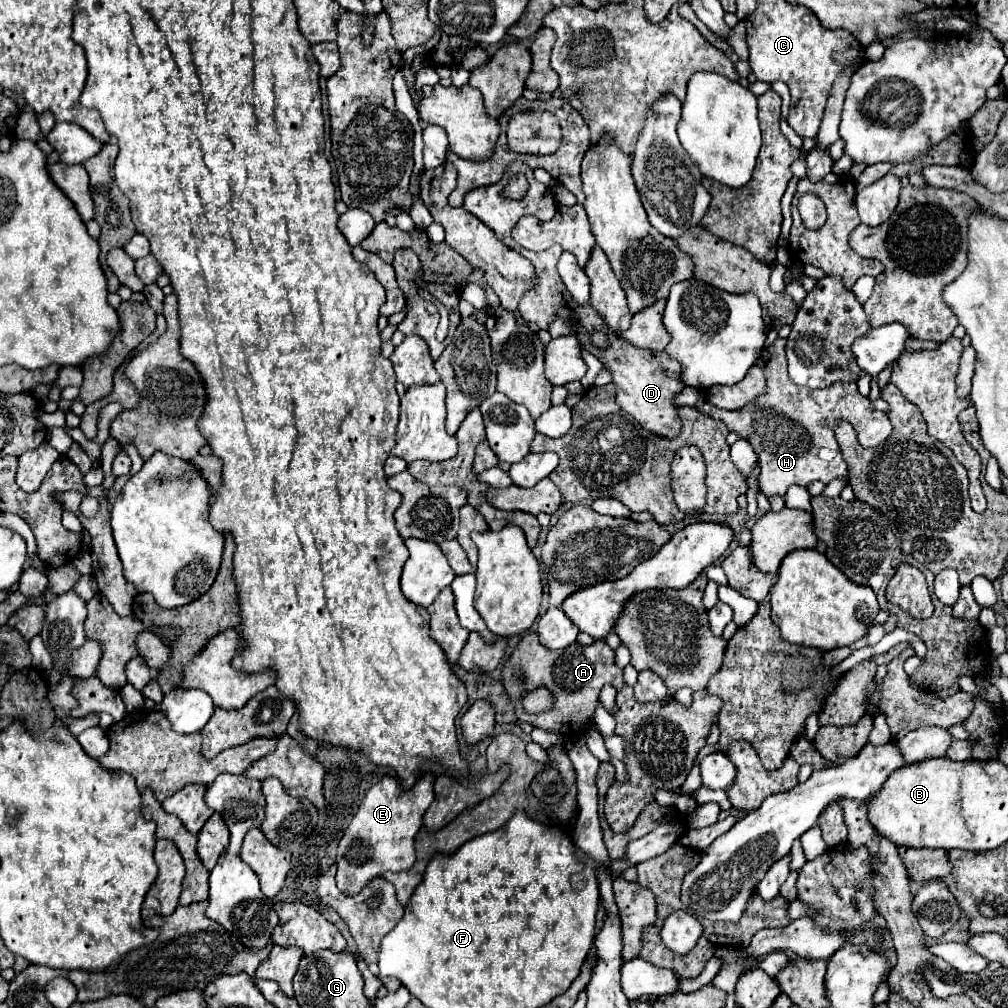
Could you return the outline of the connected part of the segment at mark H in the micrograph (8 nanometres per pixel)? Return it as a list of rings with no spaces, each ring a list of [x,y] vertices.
[[[776,339],[772,345],[764,347],[758,367],[764,371],[766,377],[766,391],[752,399],[748,405],[736,411],[716,409],[706,399],[700,399],[694,409],[700,413],[720,419],[728,431],[738,433],[740,439],[748,439],[754,447],[758,461],[760,461],[760,489],[766,497],[784,495],[790,485],[806,487],[812,481],[830,483],[832,479],[844,481],[848,477],[846,461],[842,459],[842,451],[834,439],[834,425],[838,419],[847,421],[854,427],[856,437],[864,448],[873,448],[886,441],[892,433],[892,423],[882,411],[876,411],[868,397],[858,393],[856,381],[850,383],[832,383],[824,389],[810,389],[800,387],[790,381],[786,371],[786,355],[784,355],[786,339]]]

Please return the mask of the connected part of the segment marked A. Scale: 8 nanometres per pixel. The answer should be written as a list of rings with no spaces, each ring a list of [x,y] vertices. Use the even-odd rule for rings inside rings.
[[[528,631],[522,635],[512,657],[506,661],[506,665],[502,669],[502,677],[504,677],[504,689],[510,695],[510,701],[516,709],[516,717],[520,721],[530,723],[532,727],[540,727],[544,731],[558,731],[564,735],[566,741],[580,739],[582,737],[580,733],[584,733],[588,729],[588,725],[592,721],[590,717],[594,715],[594,709],[596,709],[598,693],[604,685],[612,685],[616,689],[620,689],[624,685],[622,669],[614,663],[614,651],[604,643],[604,639],[598,639],[588,647],[580,645],[580,643],[572,643],[564,651],[552,651],[552,649],[546,649],[538,643],[534,631]],[[516,667],[524,669],[524,673],[526,673],[524,685],[528,687],[528,691],[544,687],[552,693],[552,697],[556,699],[552,709],[542,711],[542,713],[524,711],[522,687],[520,687],[522,683],[514,679]]]

